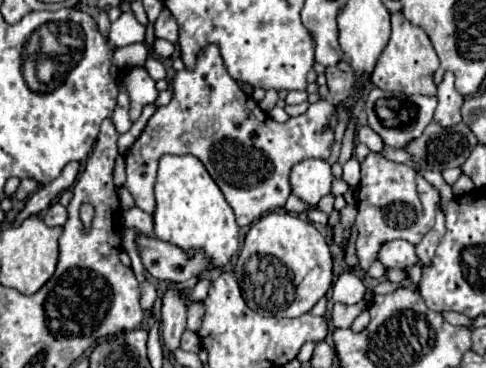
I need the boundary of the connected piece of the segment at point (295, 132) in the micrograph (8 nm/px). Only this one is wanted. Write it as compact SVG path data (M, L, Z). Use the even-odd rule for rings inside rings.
M206 44L198 52L194 70L184 68L182 72L176 72L172 86L172 102L154 112L142 136L126 152L126 188L136 206L148 214L154 212L156 168L164 154L196 156L222 190L240 226L250 226L266 212L284 206L290 196L288 174L296 162L328 158L332 130L330 134L316 134L316 130L328 122L334 114L334 106L326 100L318 100L310 104L304 114L278 124L240 90L236 80L228 74L216 44ZM184 142L190 142L190 148L186 148Z

